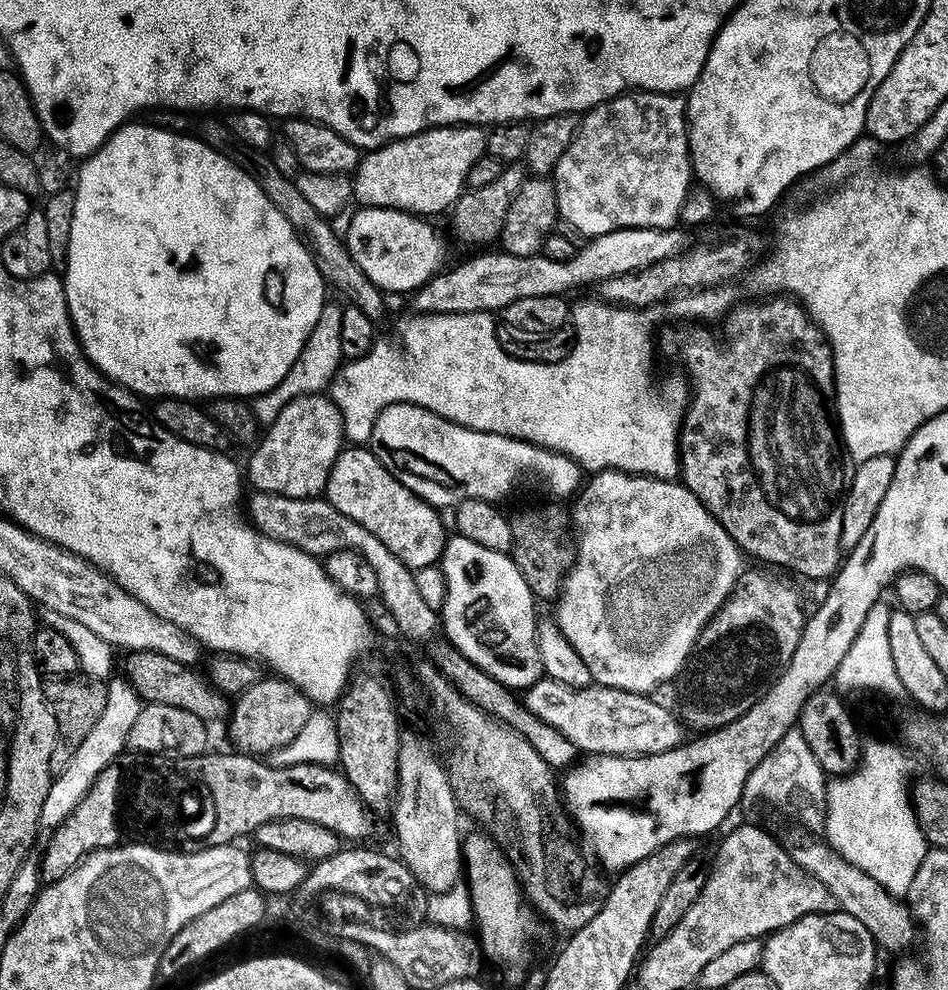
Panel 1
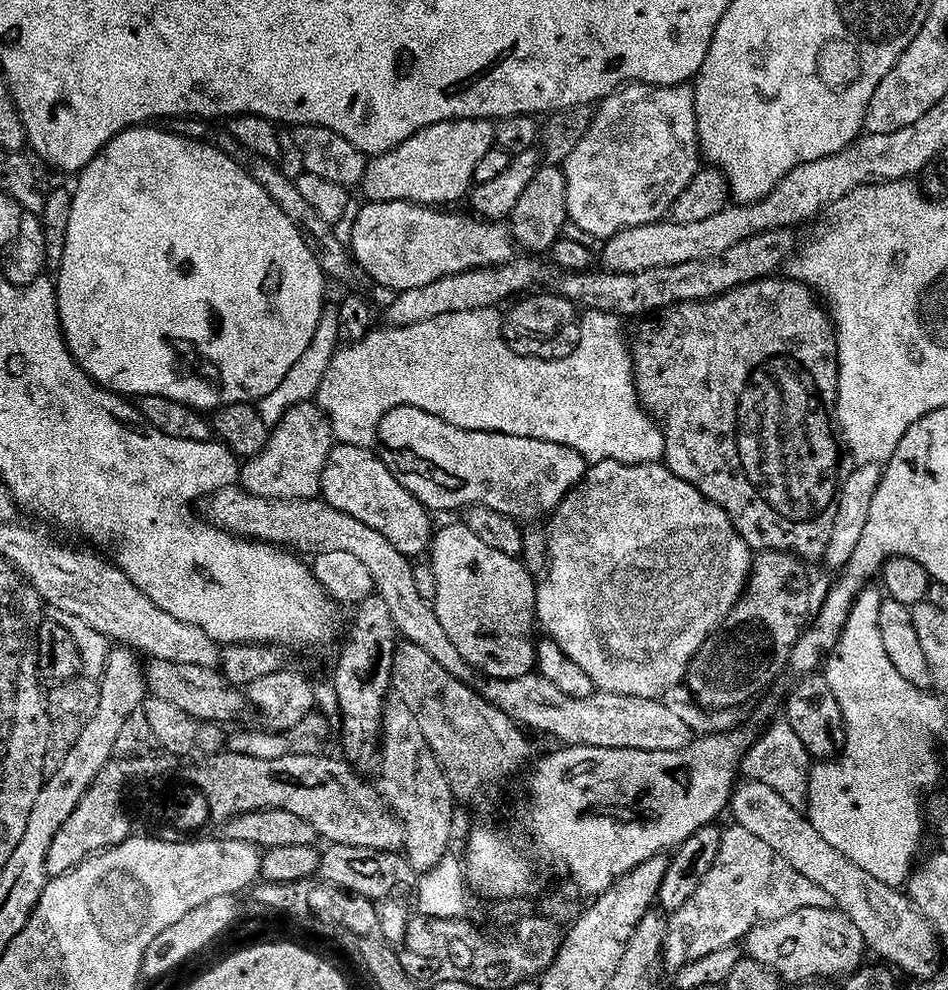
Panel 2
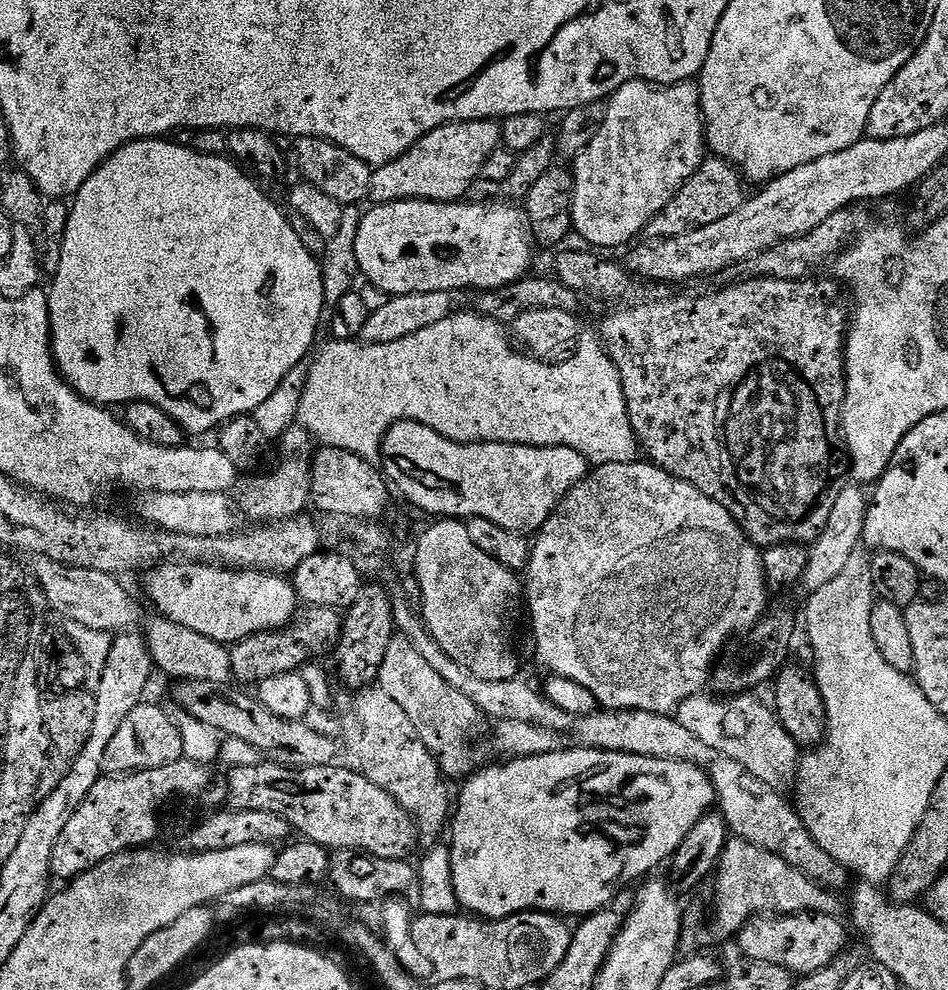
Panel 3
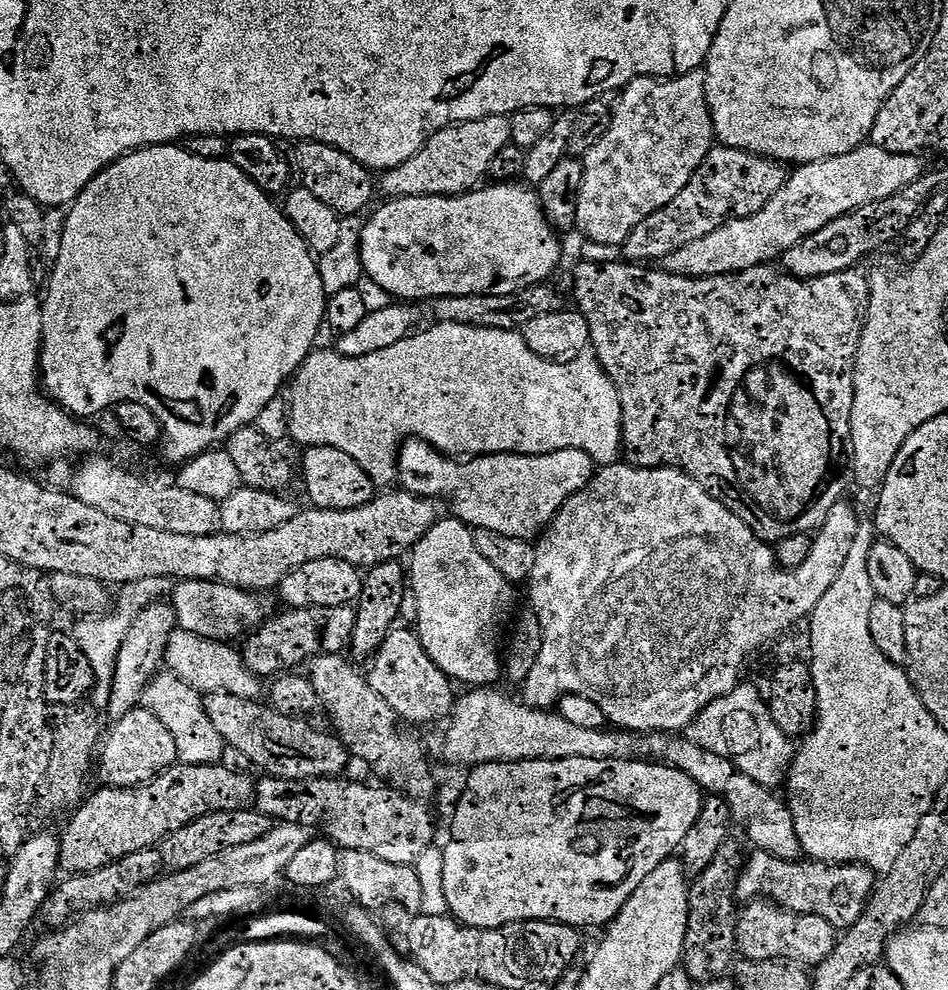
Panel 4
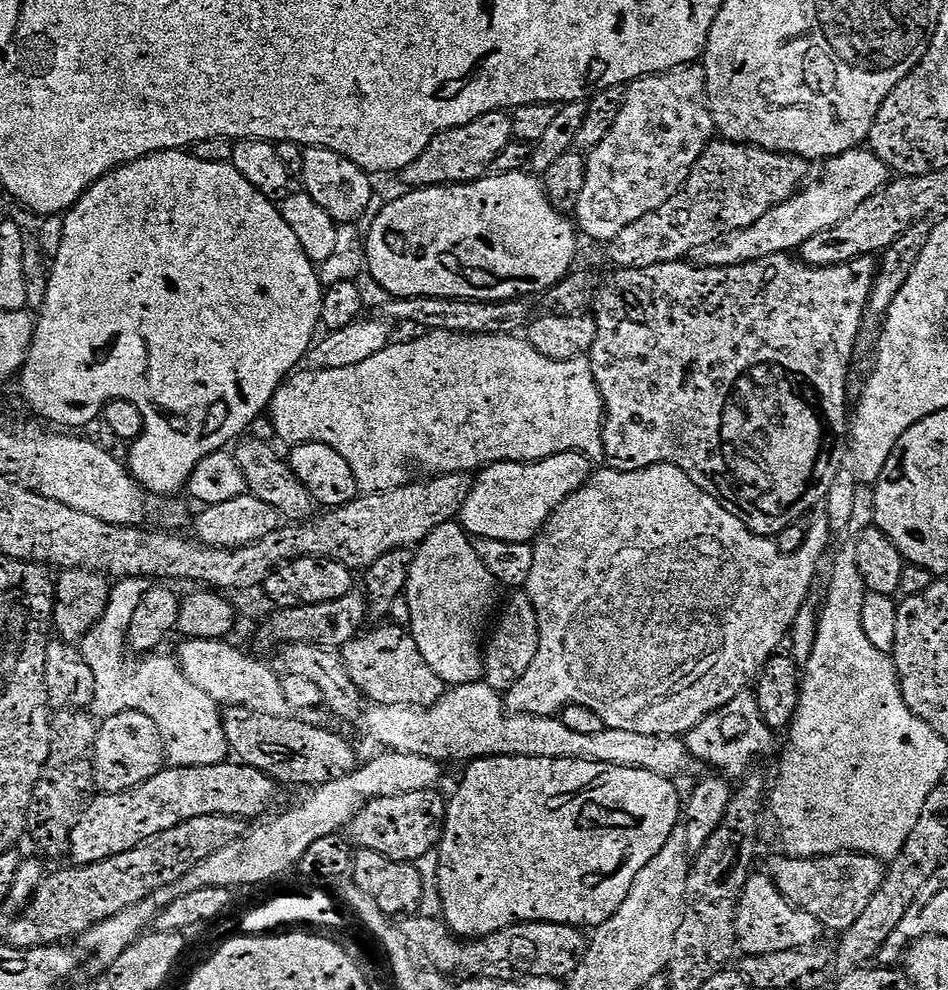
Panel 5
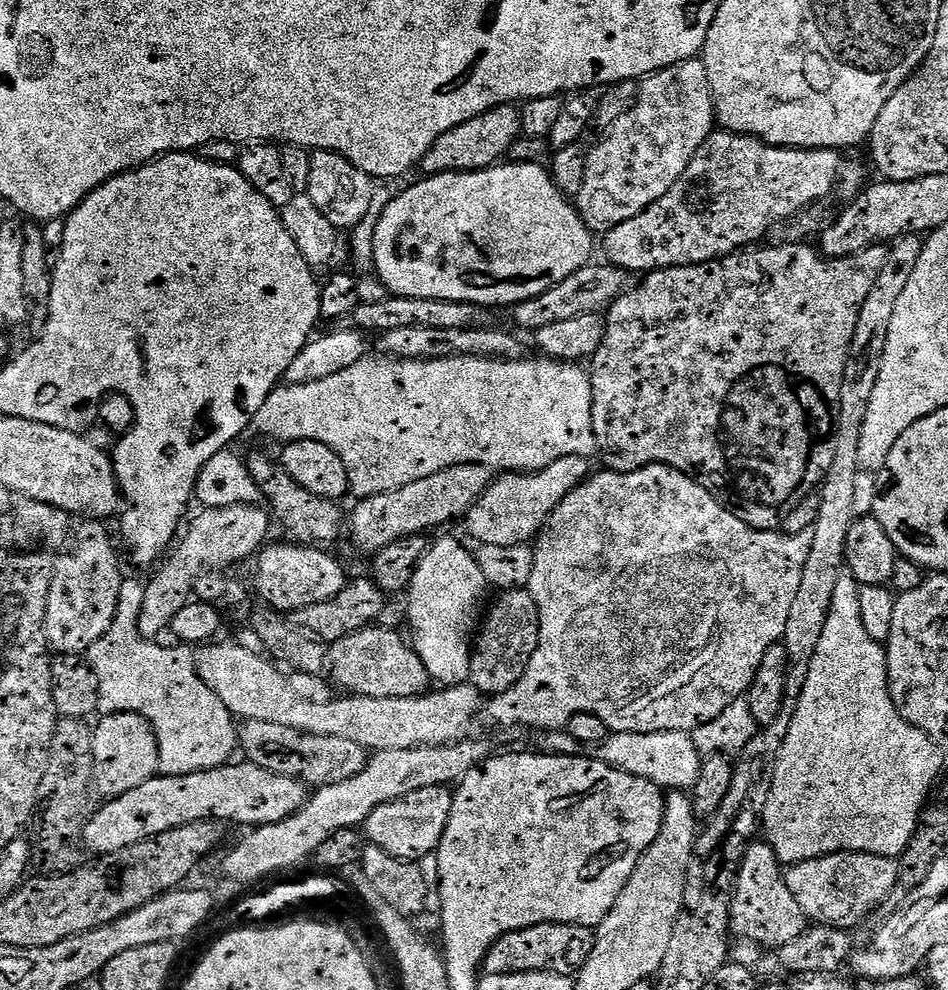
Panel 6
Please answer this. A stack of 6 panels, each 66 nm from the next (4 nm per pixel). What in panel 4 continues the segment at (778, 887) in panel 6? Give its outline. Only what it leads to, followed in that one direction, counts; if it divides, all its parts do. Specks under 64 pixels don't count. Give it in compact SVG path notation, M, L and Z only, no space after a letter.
M767 898L749 900L738 912L736 947L745 960L794 960L797 964L815 966L833 952L837 939L838 929L826 918L790 912Z

